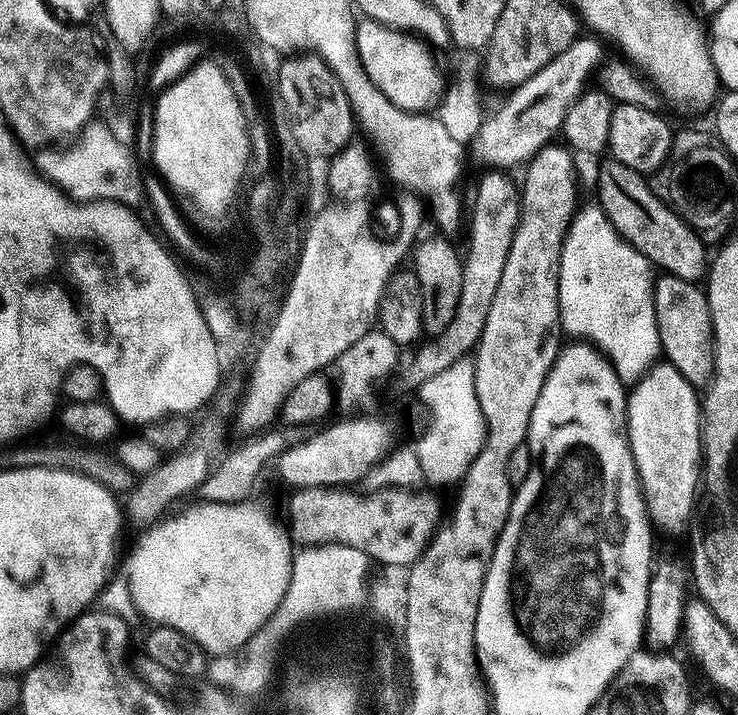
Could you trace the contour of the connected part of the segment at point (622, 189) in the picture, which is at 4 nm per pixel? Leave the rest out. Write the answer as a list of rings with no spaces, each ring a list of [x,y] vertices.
[[[611,158],[599,161],[600,169],[596,172],[596,196],[598,207],[608,215],[616,233],[643,254],[648,263],[655,266],[661,273],[677,276],[683,280],[699,281],[706,272],[706,256],[704,260],[705,241],[692,229],[685,220],[681,220],[674,209],[669,208],[659,196],[656,189],[650,183],[649,177],[638,170],[630,170],[630,166],[622,166],[622,162]]]

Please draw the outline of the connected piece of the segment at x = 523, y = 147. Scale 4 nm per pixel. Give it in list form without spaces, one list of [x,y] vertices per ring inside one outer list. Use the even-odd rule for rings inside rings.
[[[580,36],[573,40],[571,46],[567,47],[562,54],[558,54],[537,74],[532,75],[526,82],[513,89],[507,95],[509,97],[498,111],[491,117],[489,115],[483,119],[477,134],[470,142],[470,148],[472,148],[468,152],[470,158],[472,156],[476,163],[488,170],[510,170],[512,166],[527,163],[551,141],[549,139],[555,133],[556,135],[559,133],[559,130],[563,127],[566,110],[583,92],[587,85],[587,78],[589,80],[595,68],[604,58],[604,54],[602,54],[603,43],[597,37],[589,37],[583,38],[583,36]]]

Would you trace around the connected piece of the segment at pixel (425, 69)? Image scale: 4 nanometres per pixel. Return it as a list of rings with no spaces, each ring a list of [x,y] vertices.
[[[364,18],[356,25],[356,45],[360,65],[366,70],[370,82],[382,90],[385,100],[402,111],[424,114],[443,96],[445,99],[446,76],[444,78],[440,73],[432,57],[433,49],[420,36]]]

